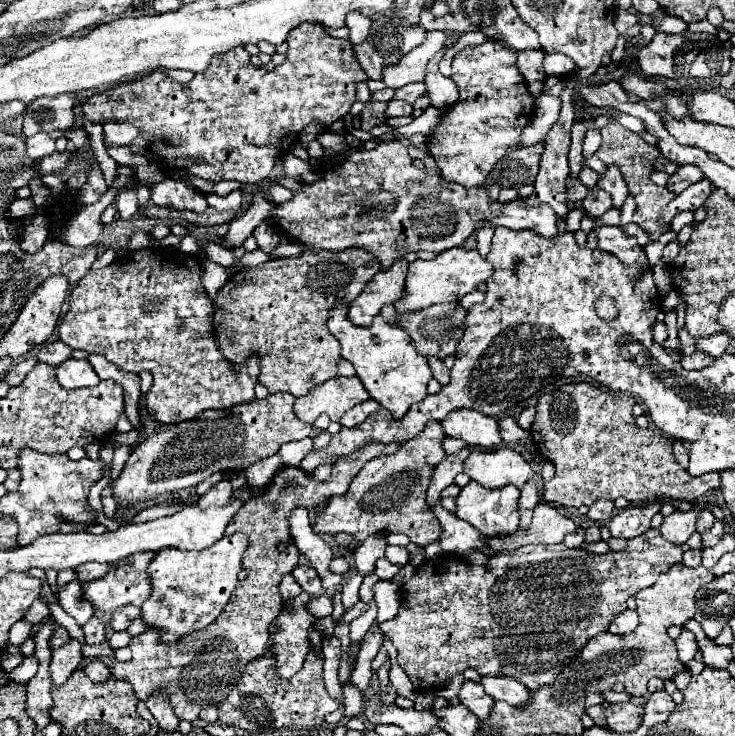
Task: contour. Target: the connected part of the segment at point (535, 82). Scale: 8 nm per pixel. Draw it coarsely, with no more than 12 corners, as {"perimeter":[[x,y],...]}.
{"perimeter":[[540,49],[520,51],[518,67],[532,97],[540,97],[546,79]]}

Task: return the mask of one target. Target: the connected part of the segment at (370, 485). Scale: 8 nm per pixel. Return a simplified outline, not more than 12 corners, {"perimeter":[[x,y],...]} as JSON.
{"perimeter":[[438,421],[368,461],[332,497],[314,533],[404,533],[426,547],[440,523],[426,505],[446,457]]}

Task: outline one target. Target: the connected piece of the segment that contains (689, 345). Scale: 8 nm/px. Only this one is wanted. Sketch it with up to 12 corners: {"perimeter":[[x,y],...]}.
{"perimeter":[[680,329],[682,355],[696,353],[696,341]]}

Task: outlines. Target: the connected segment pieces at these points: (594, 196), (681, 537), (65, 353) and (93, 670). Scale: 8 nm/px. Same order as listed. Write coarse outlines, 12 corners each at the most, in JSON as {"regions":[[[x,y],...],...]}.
{"regions":[[[590,189],[582,207],[600,217],[612,207],[604,189]],[[702,505],[674,511],[660,527],[664,539],[684,545],[696,531]],[[62,341],[44,345],[36,359],[46,365],[60,365],[70,359],[72,349]],[[102,661],[86,663],[84,673],[92,681],[104,683],[110,677]]]}

